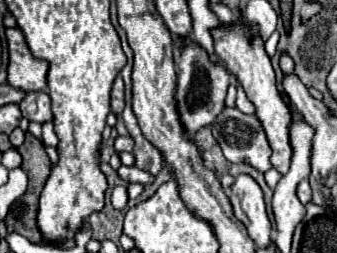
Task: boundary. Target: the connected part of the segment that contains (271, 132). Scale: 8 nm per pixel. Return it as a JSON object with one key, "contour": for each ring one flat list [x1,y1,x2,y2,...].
{"contour":[[240,19,232,25,220,25,210,29,212,39,214,39,214,51,220,57,220,61,226,65,228,73,232,73,240,85,244,87,250,103,254,103,256,107,256,117,260,119,268,143,272,147,272,165,280,171,280,173,288,173,290,169,290,161,292,161,292,145,290,145,290,125,292,125,292,111,290,105,282,99,278,87,276,87,276,75,272,69,272,61,268,57,268,53,264,51,264,41,258,33,258,27]]}

